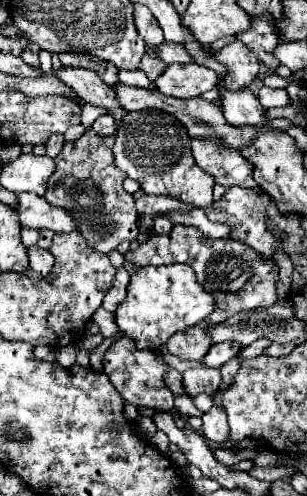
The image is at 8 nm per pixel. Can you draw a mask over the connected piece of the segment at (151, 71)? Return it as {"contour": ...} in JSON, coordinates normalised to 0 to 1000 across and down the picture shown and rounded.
{"contour":[[[482,95],[482,99],[476,99],[476,111],[463,115],[456,135],[450,135],[450,139],[463,139],[463,143],[482,151],[489,163],[502,163],[502,159],[541,139],[541,131],[534,131],[528,123],[515,123],[515,119],[502,119],[502,115],[489,111],[495,103],[502,103],[502,95]]]}

